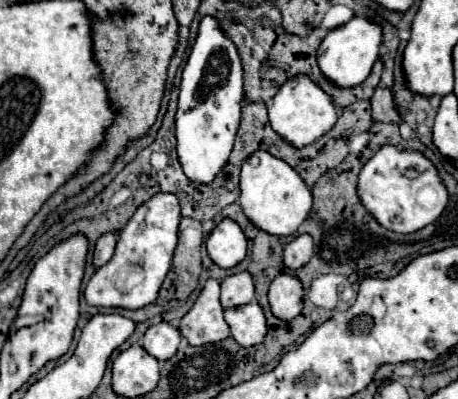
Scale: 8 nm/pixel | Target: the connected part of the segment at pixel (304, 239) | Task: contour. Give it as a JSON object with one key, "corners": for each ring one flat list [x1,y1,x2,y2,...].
{"corners":[[303,233,285,245,283,263,291,269,299,269,311,259,311,255,313,255,313,239,307,233]]}

